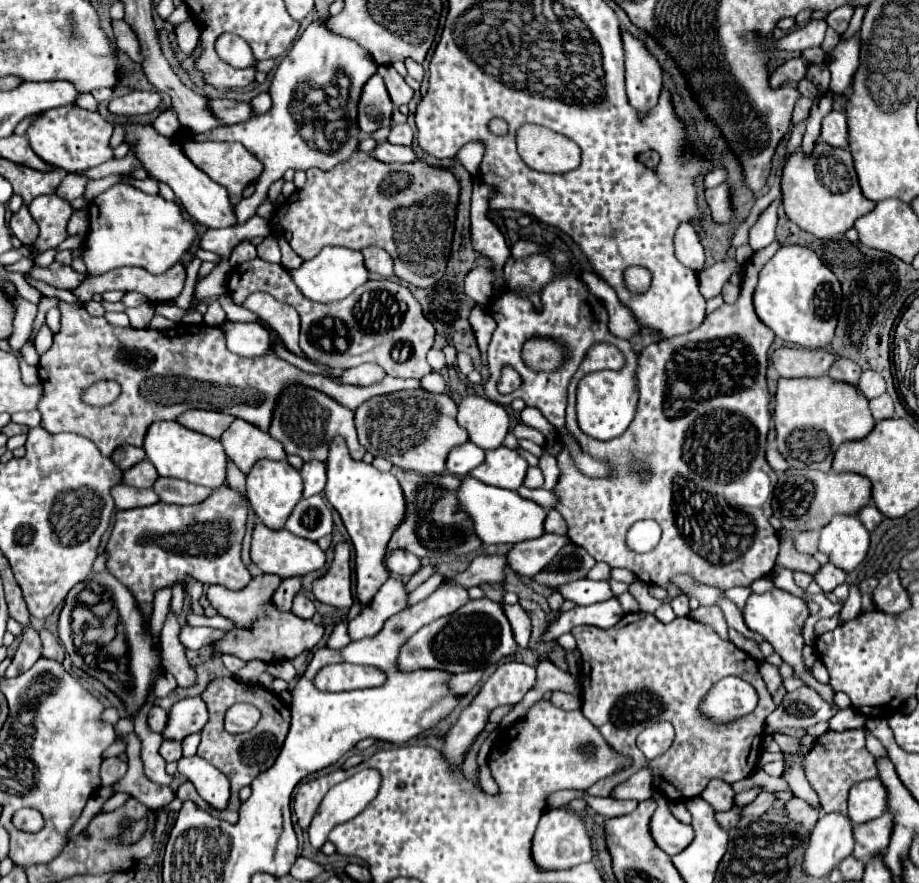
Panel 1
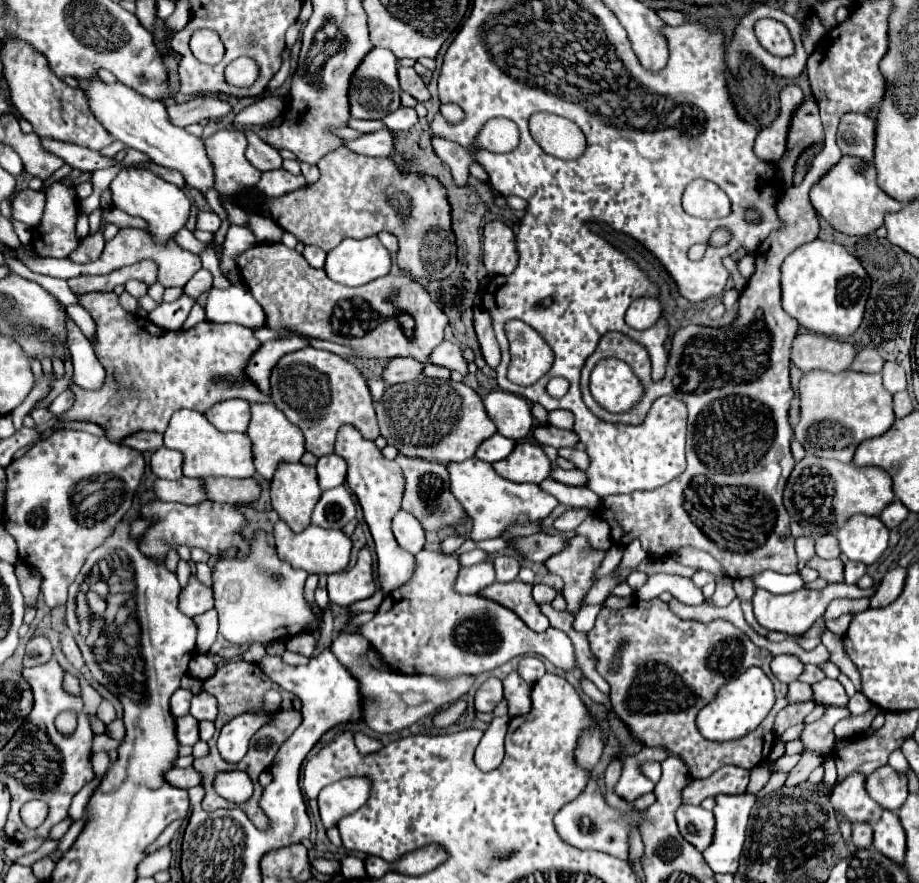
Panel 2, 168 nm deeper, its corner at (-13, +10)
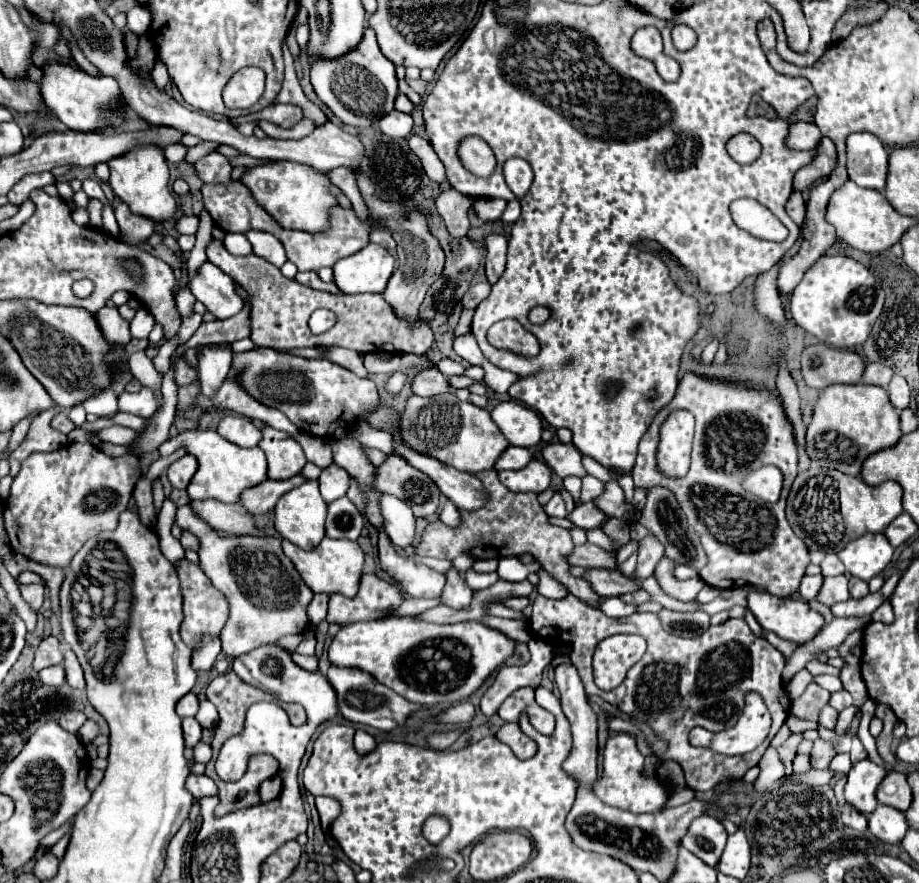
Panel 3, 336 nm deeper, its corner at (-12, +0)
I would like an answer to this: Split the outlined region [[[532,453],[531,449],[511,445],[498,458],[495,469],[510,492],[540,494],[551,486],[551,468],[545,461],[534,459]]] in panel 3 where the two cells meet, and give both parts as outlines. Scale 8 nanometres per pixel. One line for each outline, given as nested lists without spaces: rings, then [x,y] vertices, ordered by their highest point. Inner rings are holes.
[[[510,446],[506,448],[505,453],[498,458],[495,469],[502,470],[521,470],[521,468],[529,465],[533,461],[534,456],[532,450],[525,447]]]
[[[533,459],[521,470],[499,471],[499,479],[510,492],[540,494],[551,486],[552,471],[545,461]]]

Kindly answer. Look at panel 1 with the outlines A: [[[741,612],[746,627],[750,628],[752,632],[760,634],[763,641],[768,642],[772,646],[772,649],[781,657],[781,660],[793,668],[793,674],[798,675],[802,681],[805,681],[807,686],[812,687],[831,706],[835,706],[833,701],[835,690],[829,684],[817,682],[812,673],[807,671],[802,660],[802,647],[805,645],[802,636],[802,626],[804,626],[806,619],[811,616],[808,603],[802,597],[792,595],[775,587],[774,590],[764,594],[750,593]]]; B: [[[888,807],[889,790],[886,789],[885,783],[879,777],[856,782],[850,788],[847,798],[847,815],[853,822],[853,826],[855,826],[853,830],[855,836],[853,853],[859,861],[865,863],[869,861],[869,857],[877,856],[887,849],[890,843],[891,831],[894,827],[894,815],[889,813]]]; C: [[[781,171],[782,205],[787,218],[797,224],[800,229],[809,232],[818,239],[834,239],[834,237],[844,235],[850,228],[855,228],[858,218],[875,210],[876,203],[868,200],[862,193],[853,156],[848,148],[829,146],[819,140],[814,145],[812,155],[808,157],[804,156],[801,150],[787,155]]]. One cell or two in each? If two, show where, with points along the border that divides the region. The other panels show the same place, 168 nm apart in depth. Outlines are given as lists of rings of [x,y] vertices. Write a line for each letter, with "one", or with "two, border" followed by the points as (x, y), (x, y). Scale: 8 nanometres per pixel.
A: one
B: two, border (887, 811), (871, 819), (855, 827)
C: one

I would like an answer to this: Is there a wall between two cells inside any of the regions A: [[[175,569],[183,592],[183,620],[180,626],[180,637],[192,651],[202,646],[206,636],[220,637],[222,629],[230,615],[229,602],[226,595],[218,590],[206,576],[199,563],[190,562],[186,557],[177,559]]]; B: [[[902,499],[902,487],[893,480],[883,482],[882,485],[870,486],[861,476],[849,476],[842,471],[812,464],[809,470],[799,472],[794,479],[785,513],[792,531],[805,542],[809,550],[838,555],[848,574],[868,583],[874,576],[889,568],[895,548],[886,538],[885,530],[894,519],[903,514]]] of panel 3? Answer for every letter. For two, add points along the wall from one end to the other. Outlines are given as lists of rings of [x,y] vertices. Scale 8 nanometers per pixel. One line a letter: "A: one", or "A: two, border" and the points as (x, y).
A: one
B: two, border (884, 533), (866, 533), (863, 536), (856, 537), (836, 554)

